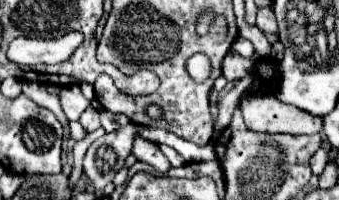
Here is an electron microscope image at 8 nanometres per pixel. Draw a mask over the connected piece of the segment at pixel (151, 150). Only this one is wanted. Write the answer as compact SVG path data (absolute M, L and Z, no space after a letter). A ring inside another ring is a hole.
M136 135L136 141L134 141L134 149L132 153L136 155L138 161L144 161L144 163L150 163L158 173L166 175L168 169L172 167L170 161L164 157L164 153L158 149L158 145L142 139L140 135Z

